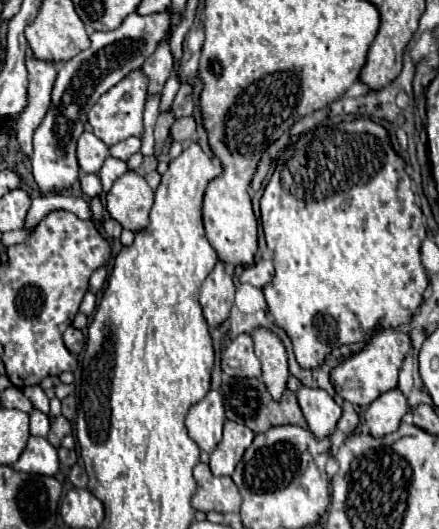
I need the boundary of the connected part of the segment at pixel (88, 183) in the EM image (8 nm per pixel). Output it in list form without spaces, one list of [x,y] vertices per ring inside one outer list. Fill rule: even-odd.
[[[82,175],[80,183],[82,183],[82,191],[88,197],[94,197],[94,195],[102,193],[102,185],[100,185],[100,177],[98,175]]]

